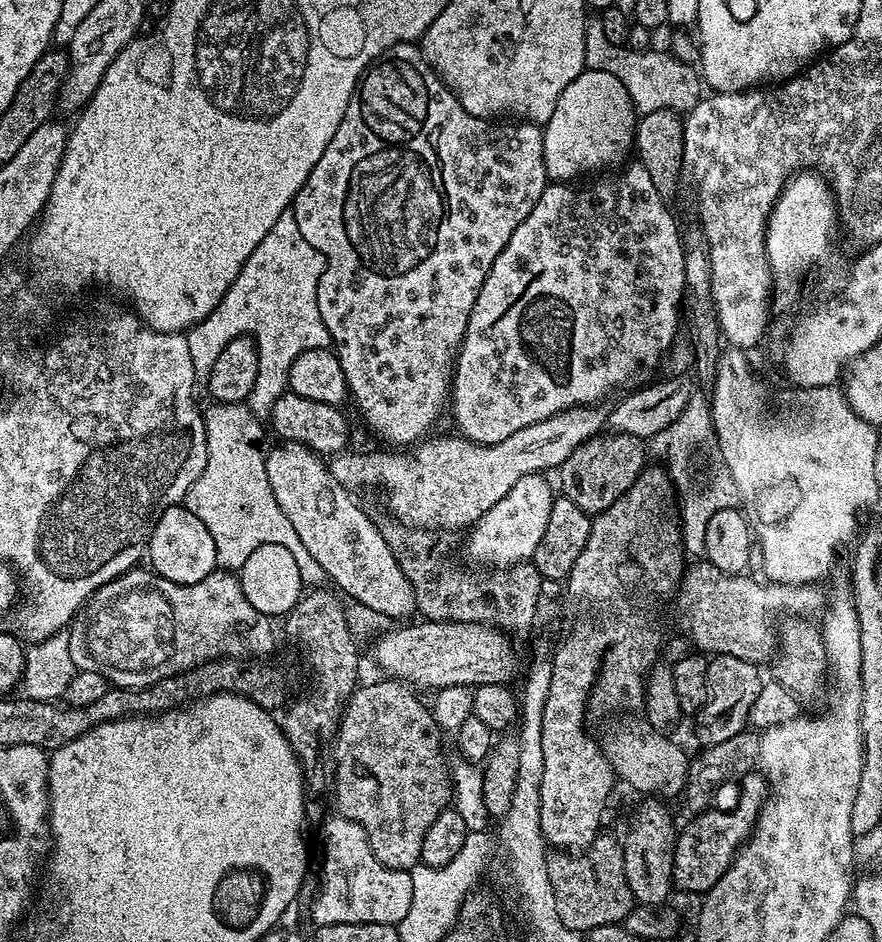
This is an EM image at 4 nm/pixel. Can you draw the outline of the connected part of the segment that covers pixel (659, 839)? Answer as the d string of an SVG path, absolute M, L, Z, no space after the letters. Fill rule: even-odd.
M644 798L632 816L628 833L622 836L626 882L630 882L633 901L640 906L660 906L671 892L672 863L678 835L677 825L672 825L672 812L660 798Z

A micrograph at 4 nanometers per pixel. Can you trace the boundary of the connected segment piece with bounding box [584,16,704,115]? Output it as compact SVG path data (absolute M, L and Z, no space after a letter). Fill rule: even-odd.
M598 16L589 17L586 26L586 46L584 47L584 65L586 70L602 70L612 73L625 86L632 99L633 107L641 114L653 113L654 110L670 109L681 114L689 110L702 99L704 90L695 70L696 66L683 62L669 51L662 52L647 48L634 51L623 45L607 41L603 33L602 22Z

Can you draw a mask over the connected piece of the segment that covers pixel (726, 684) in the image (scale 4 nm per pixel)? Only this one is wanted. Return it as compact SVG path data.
M713 655L707 666L708 699L695 715L698 726L694 730L697 740L703 747L717 745L745 729L749 710L763 684L759 667L733 655Z

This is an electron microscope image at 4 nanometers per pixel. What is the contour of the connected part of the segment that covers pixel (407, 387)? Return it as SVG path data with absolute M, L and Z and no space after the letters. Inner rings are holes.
M415 43L390 46L382 54L378 54L378 58L368 63L368 69L360 76L356 89L352 91L346 114L342 114L342 122L338 122L338 130L334 130L334 138L330 138L330 146L326 146L326 150L322 150L322 158L314 162L314 170L310 170L310 178L302 182L302 190L298 190L290 210L298 222L302 238L306 238L306 242L310 242L310 246L314 246L314 250L324 256L324 273L318 282L318 314L322 316L331 347L342 366L351 399L356 399L356 408L360 411L361 418L368 423L369 430L378 439L388 443L385 445L412 446L433 431L432 423L439 418L443 408L445 411L446 401L450 396L454 353L464 339L464 331L468 325L470 310L474 310L478 290L482 290L482 282L486 282L490 266L494 266L494 258L502 254L502 250L510 242L510 234L514 234L526 214L534 210L538 198L542 198L542 190L547 188L549 183L544 165L543 131L537 125L527 122L493 122L483 116L470 114L460 105L455 94L438 79L432 67L424 60L424 53ZM388 264L394 266L396 272L408 270L416 264L424 268L422 278L428 278L426 282L430 284L424 288L416 288L416 294L412 294L412 300L416 302L414 308L394 306L404 304L404 300L394 296L394 272L392 268L388 270Z

